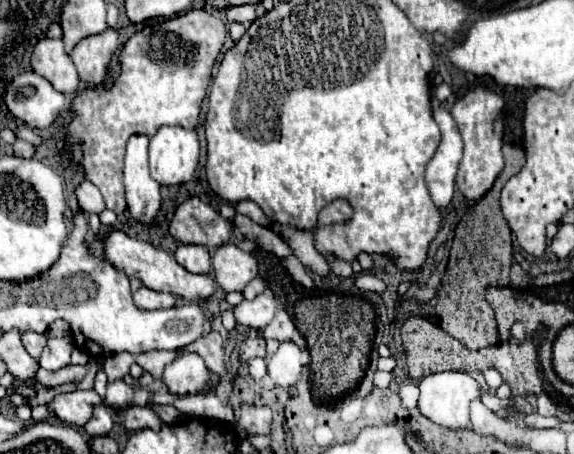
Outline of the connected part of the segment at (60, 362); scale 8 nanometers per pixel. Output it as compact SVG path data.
M70 336L66 338L48 338L48 344L40 356L40 366L46 370L60 370L70 364L70 354L74 350L74 342Z

